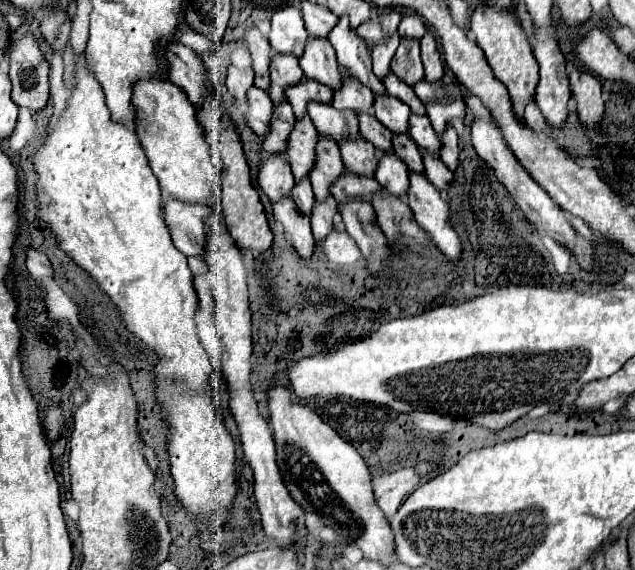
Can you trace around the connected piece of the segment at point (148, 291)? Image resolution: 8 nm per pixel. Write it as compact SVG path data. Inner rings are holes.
M79 53L79 63L75 63L69 73L65 73L63 85L71 91L71 97L67 99L67 105L59 117L47 121L43 145L37 149L33 159L33 167L37 171L35 189L39 219L51 229L59 249L91 277L95 277L103 291L113 299L117 309L125 311L123 319L127 329L133 331L133 335L145 347L151 347L159 355L159 365L155 367L157 395L163 403L169 427L173 429L167 451L171 461L171 475L175 481L175 495L193 515L219 507L225 509L225 515L229 515L237 491L235 443L229 431L221 425L215 403L209 395L209 375L213 367L195 333L193 315L199 301L193 289L193 275L187 267L187 257L175 249L163 221L161 189L157 177L149 167L135 129L129 129L125 123L111 119L103 89L87 65L85 53Z

